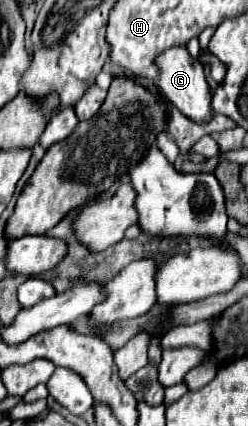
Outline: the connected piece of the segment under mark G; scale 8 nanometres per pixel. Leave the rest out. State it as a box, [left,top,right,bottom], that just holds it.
[155,45,211,123]

